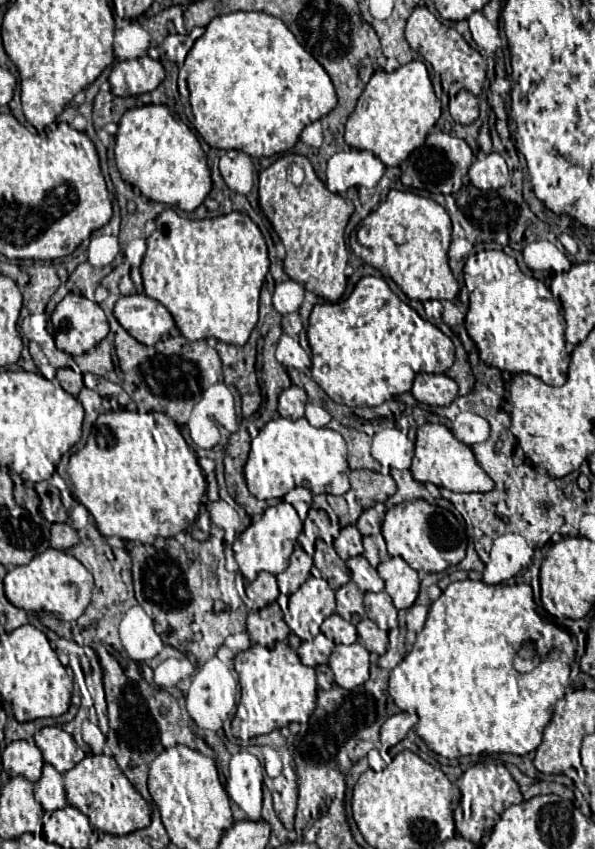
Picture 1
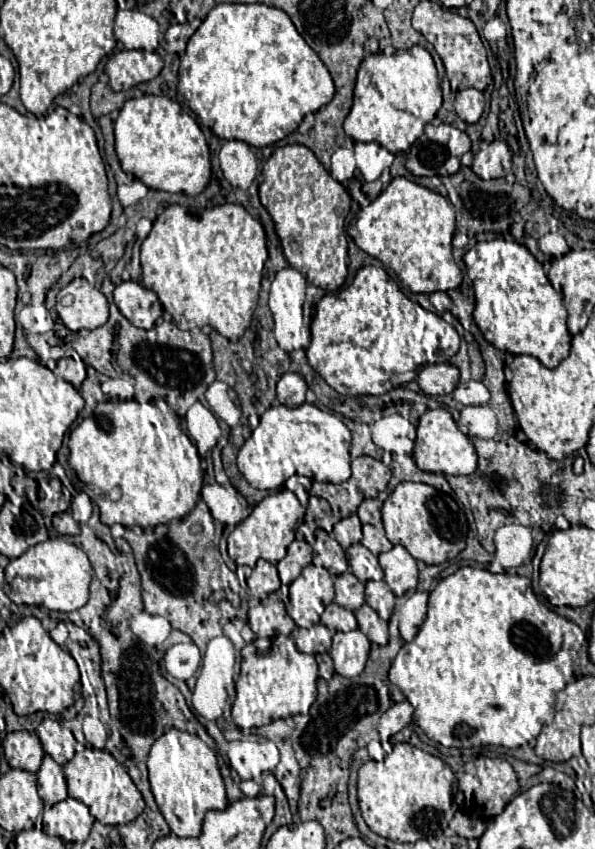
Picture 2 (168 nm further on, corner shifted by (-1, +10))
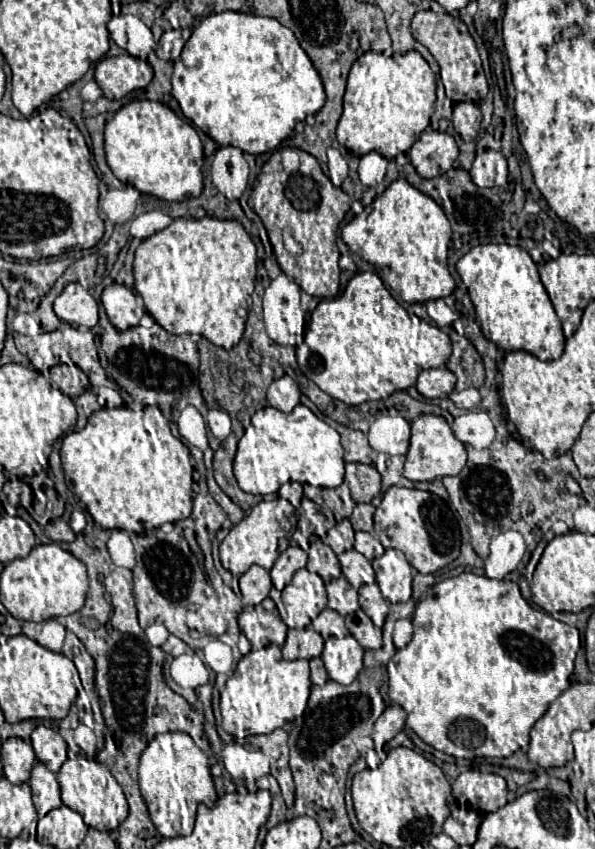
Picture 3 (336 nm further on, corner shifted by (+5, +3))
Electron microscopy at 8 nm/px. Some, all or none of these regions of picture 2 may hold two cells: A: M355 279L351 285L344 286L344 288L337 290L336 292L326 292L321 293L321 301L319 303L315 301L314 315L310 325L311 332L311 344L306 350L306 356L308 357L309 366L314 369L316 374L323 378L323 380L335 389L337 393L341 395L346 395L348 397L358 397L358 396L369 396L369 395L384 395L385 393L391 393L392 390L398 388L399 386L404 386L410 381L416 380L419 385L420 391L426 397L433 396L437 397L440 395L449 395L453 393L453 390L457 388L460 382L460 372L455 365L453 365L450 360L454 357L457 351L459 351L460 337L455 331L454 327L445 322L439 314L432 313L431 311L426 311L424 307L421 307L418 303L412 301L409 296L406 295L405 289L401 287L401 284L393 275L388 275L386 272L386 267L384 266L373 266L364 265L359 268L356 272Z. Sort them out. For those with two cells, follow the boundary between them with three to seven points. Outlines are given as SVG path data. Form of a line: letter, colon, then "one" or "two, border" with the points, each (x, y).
A: two, border (449, 362), (424, 364), (417, 371), (416, 379)

